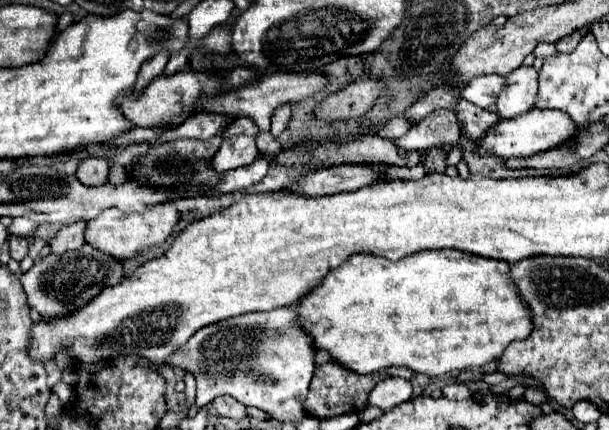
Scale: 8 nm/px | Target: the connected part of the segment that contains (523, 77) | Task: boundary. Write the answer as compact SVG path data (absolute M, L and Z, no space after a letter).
M520 66L508 78L508 90L496 100L500 118L514 118L536 106L538 72L532 66Z

